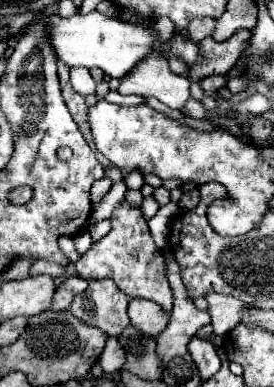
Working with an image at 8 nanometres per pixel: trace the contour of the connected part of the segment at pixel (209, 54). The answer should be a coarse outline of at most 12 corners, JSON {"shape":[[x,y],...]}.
{"shape":[[250,30],[226,42],[200,40],[202,62],[188,66],[188,80],[230,72]]}

